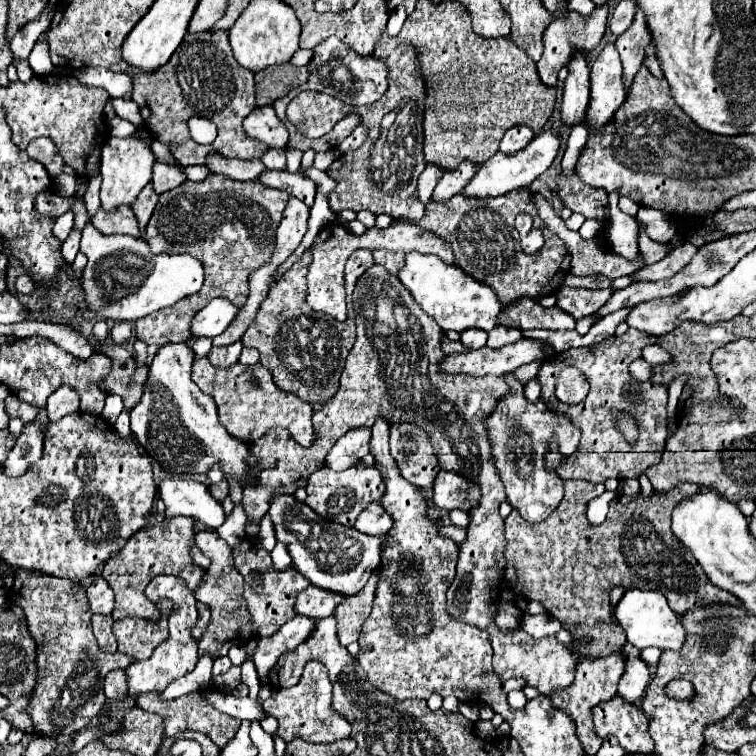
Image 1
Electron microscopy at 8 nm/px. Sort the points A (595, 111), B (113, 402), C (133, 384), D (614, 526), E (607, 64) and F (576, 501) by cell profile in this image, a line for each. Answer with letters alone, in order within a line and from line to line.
A E
B
C
D F

